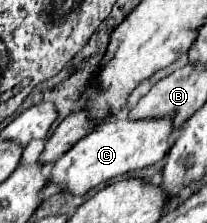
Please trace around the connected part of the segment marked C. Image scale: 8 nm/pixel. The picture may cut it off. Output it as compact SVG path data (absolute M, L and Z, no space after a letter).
M118 117L108 123L102 123L54 163L52 173L48 177L48 185L54 185L60 193L82 197L90 189L98 187L100 183L110 181L112 177L124 175L134 169L144 169L160 161L170 147L170 133L172 133L170 119L132 121L126 117Z

